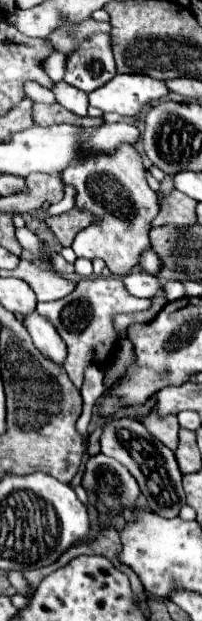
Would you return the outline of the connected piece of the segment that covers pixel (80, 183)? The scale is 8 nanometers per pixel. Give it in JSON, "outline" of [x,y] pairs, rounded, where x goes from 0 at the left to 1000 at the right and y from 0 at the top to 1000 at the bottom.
{"outline":[[[604,233],[564,250],[436,253],[426,259],[356,262],[307,275],[307,295],[376,304],[366,333],[475,349],[475,359],[406,369],[356,391],[376,414],[505,417],[564,443],[624,443],[683,427],[693,411],[743,401],[743,359],[792,340],[782,314],[723,291],[723,272],[683,243]]]}

